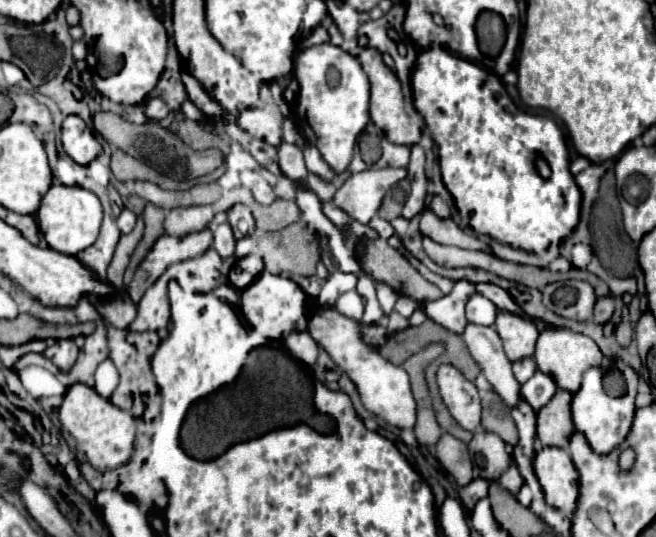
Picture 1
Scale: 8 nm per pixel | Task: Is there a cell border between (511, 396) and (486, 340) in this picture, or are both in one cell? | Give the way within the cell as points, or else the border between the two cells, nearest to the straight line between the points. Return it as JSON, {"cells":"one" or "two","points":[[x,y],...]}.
{"cells":"one","points":[[497,368]]}

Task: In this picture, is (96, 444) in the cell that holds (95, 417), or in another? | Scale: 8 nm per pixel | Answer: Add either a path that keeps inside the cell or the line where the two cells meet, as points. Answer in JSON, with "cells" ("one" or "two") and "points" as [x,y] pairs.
{"cells":"one","points":[[92,430]]}

